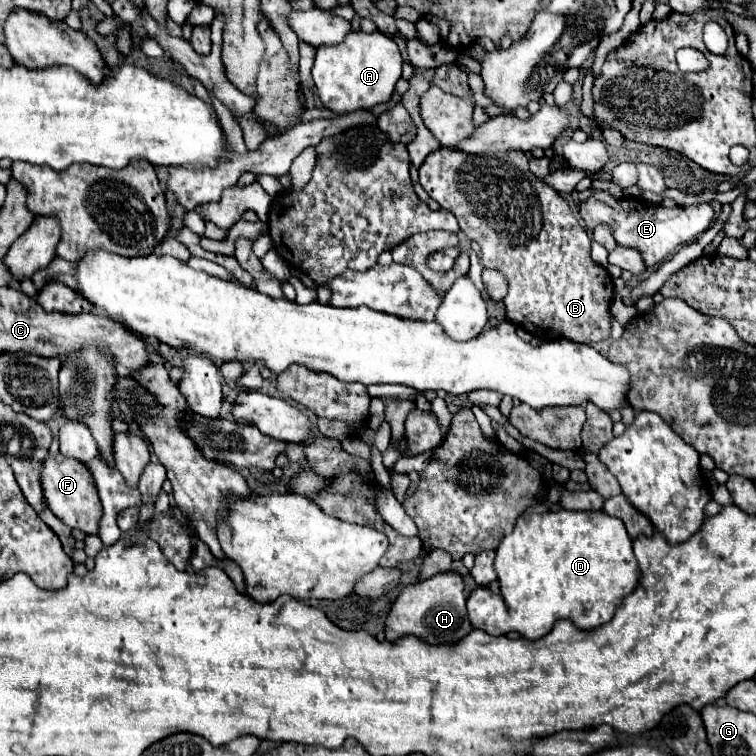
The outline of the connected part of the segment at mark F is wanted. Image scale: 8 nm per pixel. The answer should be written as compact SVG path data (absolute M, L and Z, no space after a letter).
M48 455L42 463L42 489L52 513L70 529L80 529L86 535L98 535L98 521L102 519L102 505L98 505L98 489L90 481L90 469L78 459L66 459L64 455Z

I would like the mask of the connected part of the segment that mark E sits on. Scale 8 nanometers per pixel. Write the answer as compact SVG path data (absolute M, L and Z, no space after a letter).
M594 189L590 199L580 203L580 217L584 219L588 229L594 229L598 223L610 227L618 245L640 251L644 263L652 267L656 263L666 261L680 247L684 247L690 239L702 235L714 221L714 209L710 207L710 203L666 209L662 205L648 205L638 197L616 199L608 191Z

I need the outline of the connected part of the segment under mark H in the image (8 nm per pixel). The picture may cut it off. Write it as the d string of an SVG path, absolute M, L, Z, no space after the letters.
M444 571L430 579L408 585L400 591L386 617L386 639L396 641L402 635L416 635L426 643L454 643L468 635L472 625L466 615L464 581L458 571Z

